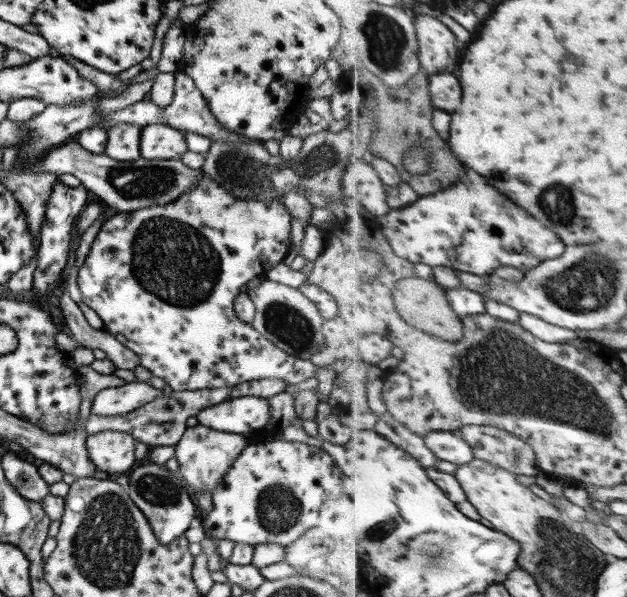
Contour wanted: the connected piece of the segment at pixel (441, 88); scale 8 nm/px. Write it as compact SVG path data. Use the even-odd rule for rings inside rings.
M450 70L431 75L430 94L436 109L454 112L462 104L462 86L458 78Z

